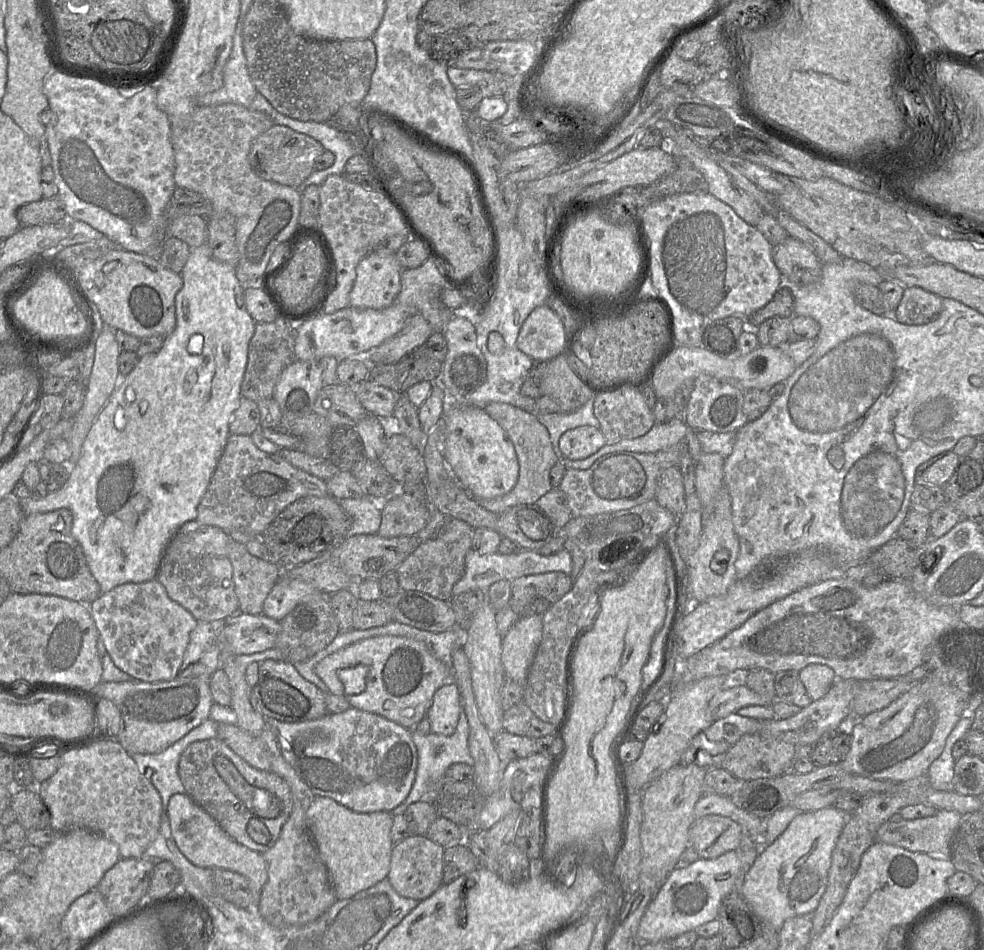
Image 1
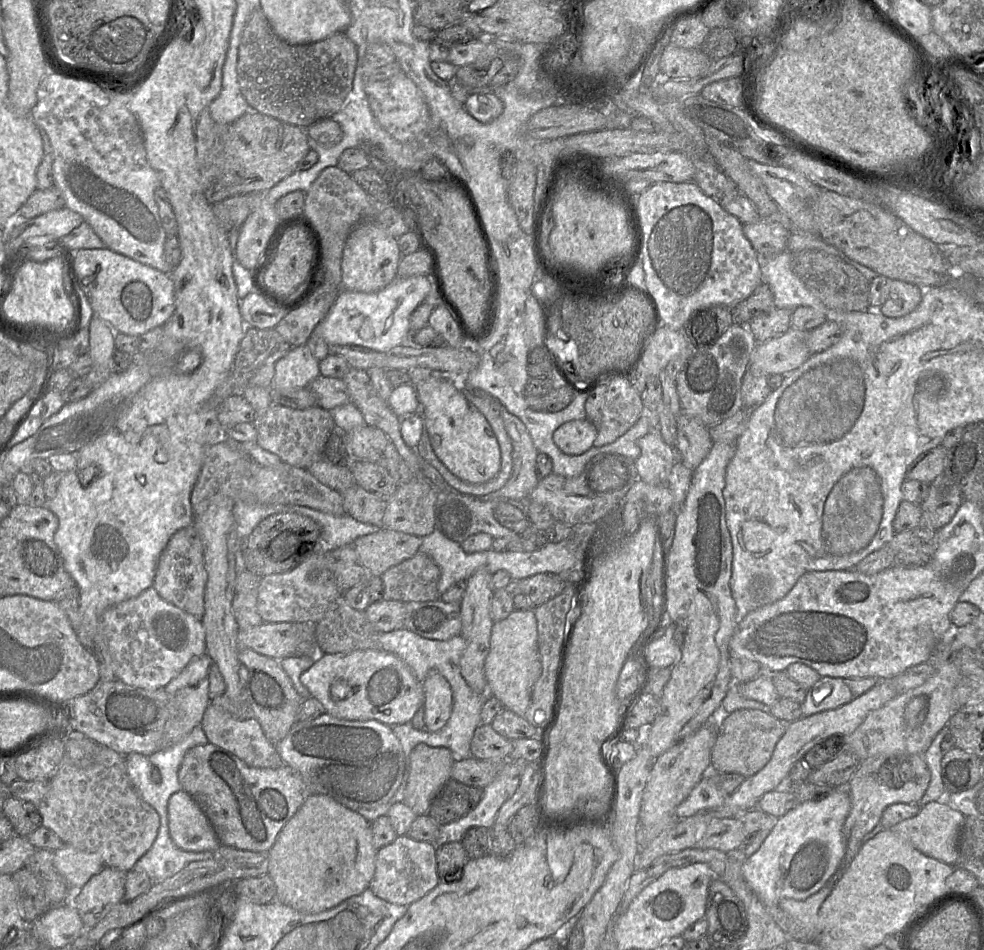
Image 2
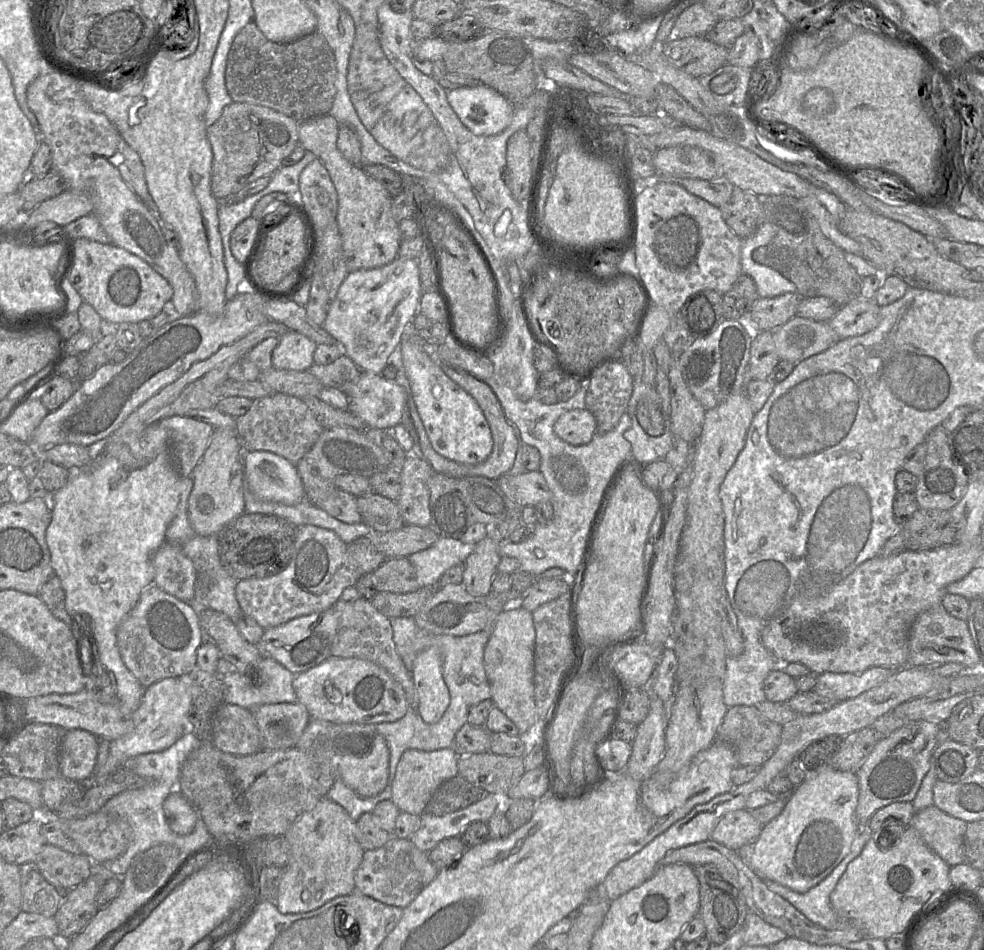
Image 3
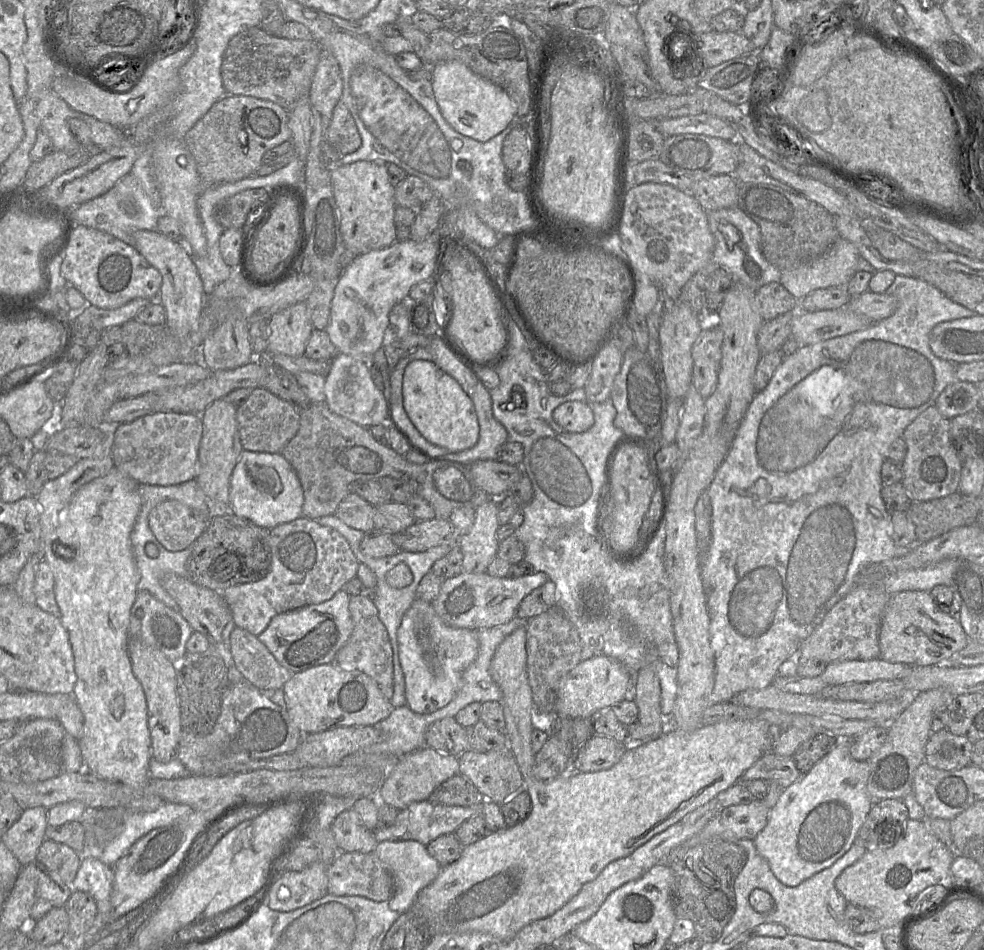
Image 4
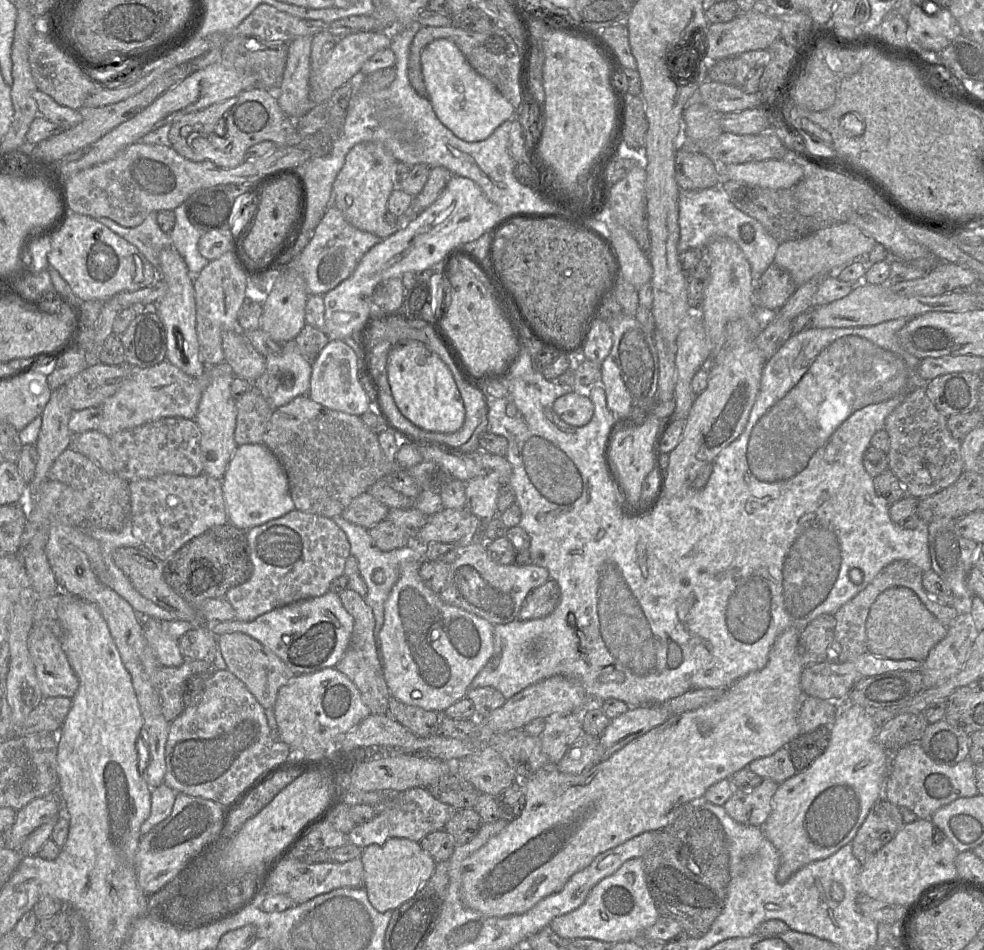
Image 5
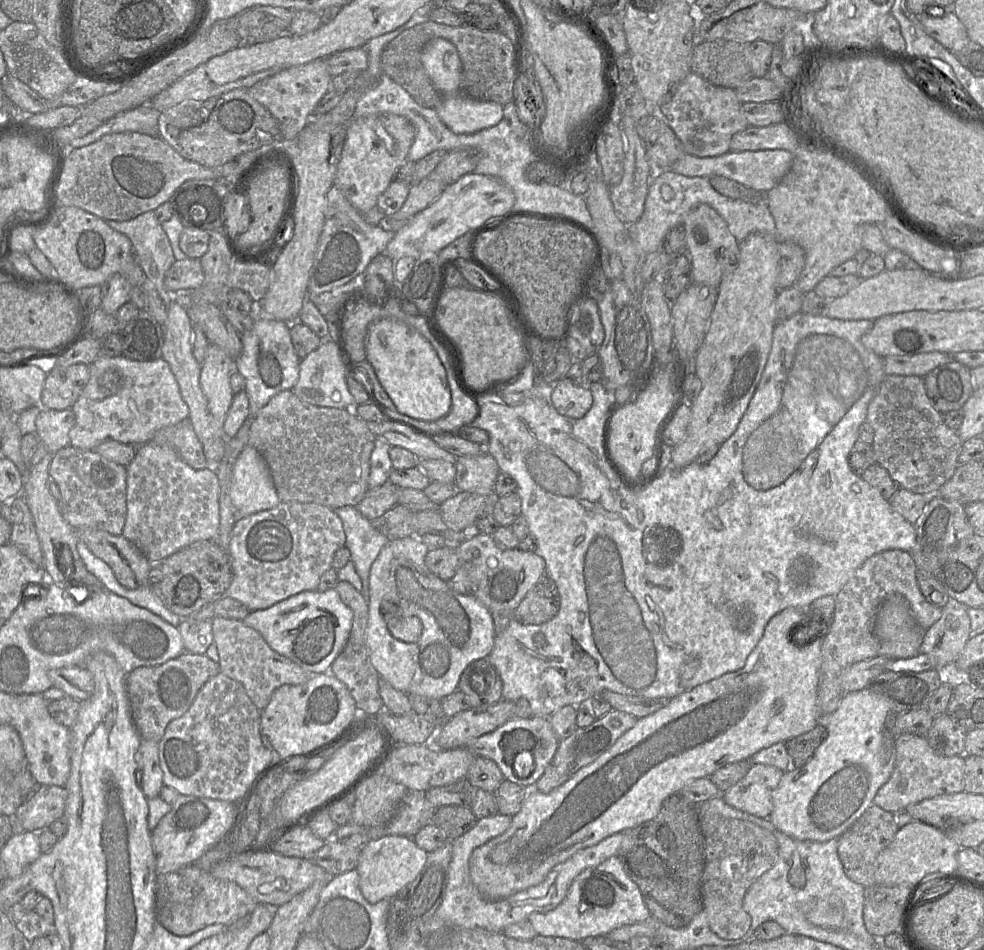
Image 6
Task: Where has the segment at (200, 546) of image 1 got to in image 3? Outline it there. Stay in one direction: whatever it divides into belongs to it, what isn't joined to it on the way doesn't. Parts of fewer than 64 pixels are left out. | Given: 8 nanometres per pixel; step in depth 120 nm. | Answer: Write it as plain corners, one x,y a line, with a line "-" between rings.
165,542
155,552
153,566
154,585
185,603
194,600
198,575
181,544

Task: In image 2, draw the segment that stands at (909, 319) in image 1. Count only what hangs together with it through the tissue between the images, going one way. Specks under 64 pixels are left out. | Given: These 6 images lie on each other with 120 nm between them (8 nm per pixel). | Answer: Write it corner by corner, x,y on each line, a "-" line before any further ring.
892,280
887,300
880,306
884,316
903,317
914,311
922,299
922,289
908,282

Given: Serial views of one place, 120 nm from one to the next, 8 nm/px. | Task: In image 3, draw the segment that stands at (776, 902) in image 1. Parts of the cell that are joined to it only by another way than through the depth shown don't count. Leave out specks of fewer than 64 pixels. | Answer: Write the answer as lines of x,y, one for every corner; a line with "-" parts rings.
828,763
816,769
786,801
782,812
762,827
754,851
746,863
761,879
777,882
795,892
805,893
825,879
850,852
860,827
856,819
859,786
855,771
840,771

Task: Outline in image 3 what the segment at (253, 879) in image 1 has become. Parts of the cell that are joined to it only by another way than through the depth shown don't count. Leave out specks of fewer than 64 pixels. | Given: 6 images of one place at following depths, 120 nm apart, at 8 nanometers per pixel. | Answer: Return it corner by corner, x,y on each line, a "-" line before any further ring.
180,791
173,792
166,798
163,809
173,832
186,835
194,830
199,814

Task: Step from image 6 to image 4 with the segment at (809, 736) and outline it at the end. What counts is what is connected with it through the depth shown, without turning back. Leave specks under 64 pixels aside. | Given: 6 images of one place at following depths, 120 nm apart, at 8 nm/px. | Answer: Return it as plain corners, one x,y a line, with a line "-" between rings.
815,733
804,741
794,752
792,758
797,769
808,772
820,759
828,754
837,743
837,737
827,733

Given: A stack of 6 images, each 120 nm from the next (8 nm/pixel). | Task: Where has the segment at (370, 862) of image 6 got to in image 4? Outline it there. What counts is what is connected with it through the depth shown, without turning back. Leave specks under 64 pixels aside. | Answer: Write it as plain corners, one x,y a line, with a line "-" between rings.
414,840
382,841
376,845
373,853
392,876
394,892
388,900
388,906
399,914
410,908
418,893
437,877
441,868
440,864
429,855
426,846

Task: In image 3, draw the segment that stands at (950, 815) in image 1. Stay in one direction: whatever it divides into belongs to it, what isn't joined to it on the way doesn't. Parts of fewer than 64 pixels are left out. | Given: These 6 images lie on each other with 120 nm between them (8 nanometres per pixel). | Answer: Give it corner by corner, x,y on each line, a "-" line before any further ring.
930,805
914,814
910,824
925,844
950,867
964,863
967,822

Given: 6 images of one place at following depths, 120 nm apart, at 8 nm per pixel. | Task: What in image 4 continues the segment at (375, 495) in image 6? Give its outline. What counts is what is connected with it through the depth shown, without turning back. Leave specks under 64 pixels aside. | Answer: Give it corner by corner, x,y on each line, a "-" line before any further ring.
350,492
338,505
334,515
351,528
367,533
374,529
375,507

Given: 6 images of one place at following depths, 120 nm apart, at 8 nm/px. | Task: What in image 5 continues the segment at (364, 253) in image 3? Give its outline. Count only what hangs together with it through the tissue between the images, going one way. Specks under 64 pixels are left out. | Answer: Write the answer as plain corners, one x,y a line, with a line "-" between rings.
365,142
356,144
348,152
344,165
337,174
332,185
332,202
343,214
346,221
353,227
371,233
381,240
404,229
417,215
413,209
407,209
397,217
395,225
384,220
388,212
387,203
394,190
396,163
398,161
380,144

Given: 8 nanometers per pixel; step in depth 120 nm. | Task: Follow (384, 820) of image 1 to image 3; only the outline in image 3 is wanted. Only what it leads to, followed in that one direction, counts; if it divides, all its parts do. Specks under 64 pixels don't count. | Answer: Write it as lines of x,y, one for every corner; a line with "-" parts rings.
324,797
315,806
303,812
289,827
283,837
291,848
291,856
283,867
274,903
283,914
297,914
315,910
326,902
355,892
354,875
359,867
364,849
356,839
356,821
339,804

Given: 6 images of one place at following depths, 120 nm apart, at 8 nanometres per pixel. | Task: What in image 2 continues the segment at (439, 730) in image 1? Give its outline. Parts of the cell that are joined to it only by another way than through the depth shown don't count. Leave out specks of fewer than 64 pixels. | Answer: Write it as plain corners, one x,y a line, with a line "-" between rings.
430,670
422,681
424,692
425,728
436,732
448,722
453,695
450,684
437,670

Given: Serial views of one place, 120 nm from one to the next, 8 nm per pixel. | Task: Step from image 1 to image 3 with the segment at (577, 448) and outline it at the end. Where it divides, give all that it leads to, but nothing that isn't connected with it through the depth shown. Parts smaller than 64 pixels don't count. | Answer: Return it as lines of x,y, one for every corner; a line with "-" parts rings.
586,408
565,412
554,423
555,434
572,446
588,444
596,429
596,419

